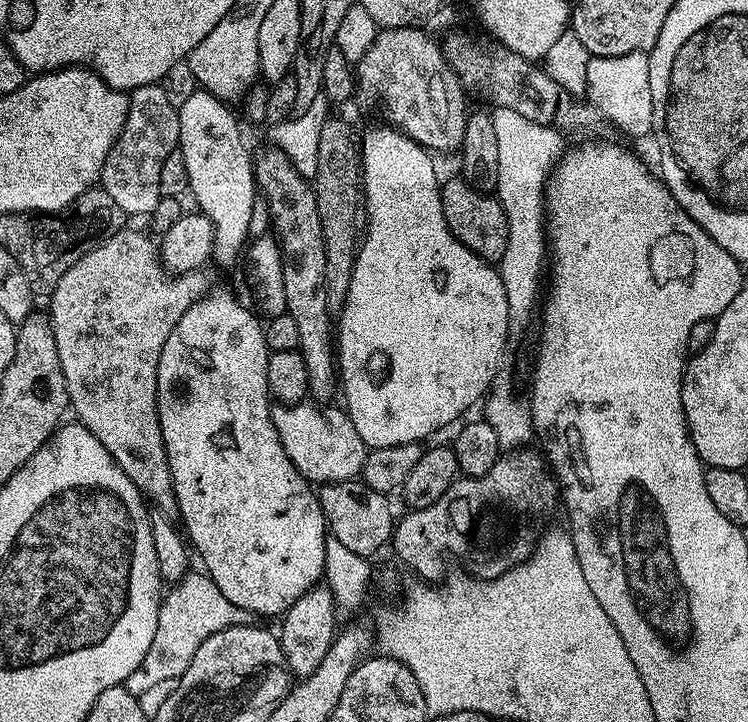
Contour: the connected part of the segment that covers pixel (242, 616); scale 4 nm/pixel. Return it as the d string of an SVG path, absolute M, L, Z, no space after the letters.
M198 570L189 571L168 591L161 599L154 641L143 658L142 666L130 674L130 678L124 683L127 691L137 697L159 682L178 680L189 668L199 646L210 635L216 634L218 630L232 628L234 625L251 624L254 620L252 613L234 606L218 590L217 584L207 576L207 573Z

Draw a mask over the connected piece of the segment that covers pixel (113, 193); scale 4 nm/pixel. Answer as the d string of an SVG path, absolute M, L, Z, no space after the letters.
M147 84L132 89L122 134L118 134L110 154L106 154L104 169L100 172L99 183L104 192L114 198L128 218L152 215L161 198L162 162L177 151L180 142L180 113L163 88L160 84Z

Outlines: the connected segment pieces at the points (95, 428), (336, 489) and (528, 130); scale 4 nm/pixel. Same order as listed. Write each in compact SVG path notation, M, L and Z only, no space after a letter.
M126 226L114 238L87 252L51 289L50 319L54 342L58 342L58 362L62 362L62 378L66 378L66 394L75 419L88 427L106 446L118 466L138 486L145 501L157 513L177 511L174 478L170 478L170 462L162 442L162 426L158 418L158 358L162 346L170 338L170 330L178 326L178 318L209 291L207 271L170 274L162 263L161 253L152 245L147 231L135 232Z
M363 479L343 480L337 484L321 484L318 488L324 523L331 539L342 542L346 550L354 550L354 554L365 558L372 555L380 547L387 545L394 531L394 515L388 505L389 497L378 490L370 490Z
M493 107L491 113L494 135L498 138L498 182L494 195L506 214L510 230L498 271L506 290L508 327L516 337L523 334L542 292L540 267L546 264L546 189L548 177L564 155L566 145L563 134L552 124L534 122L513 108Z

